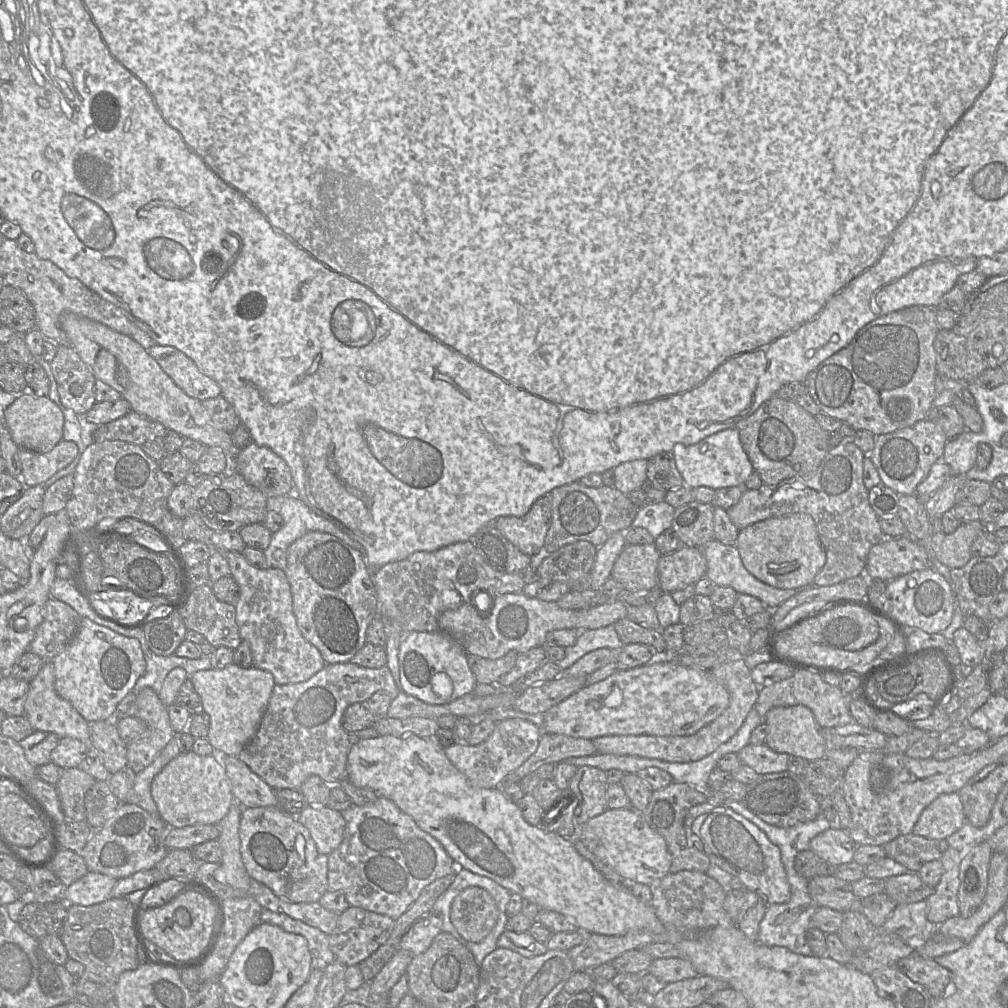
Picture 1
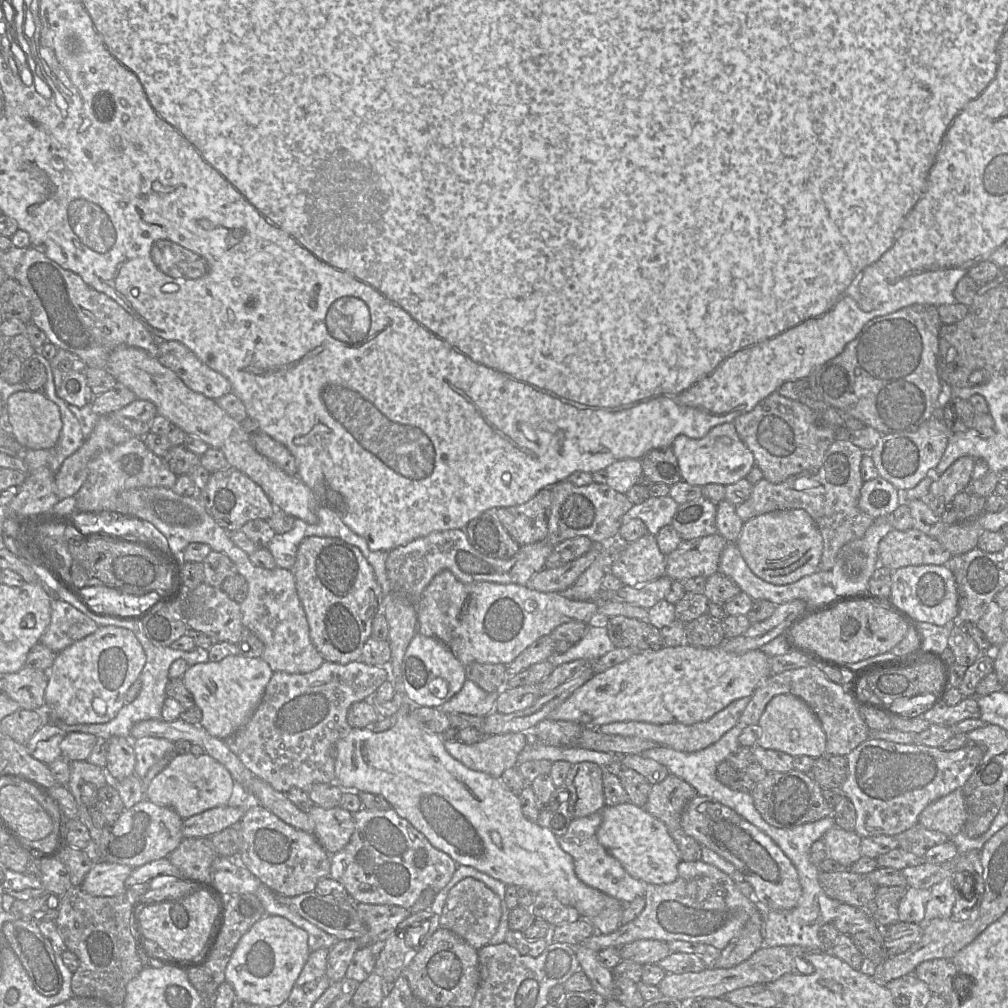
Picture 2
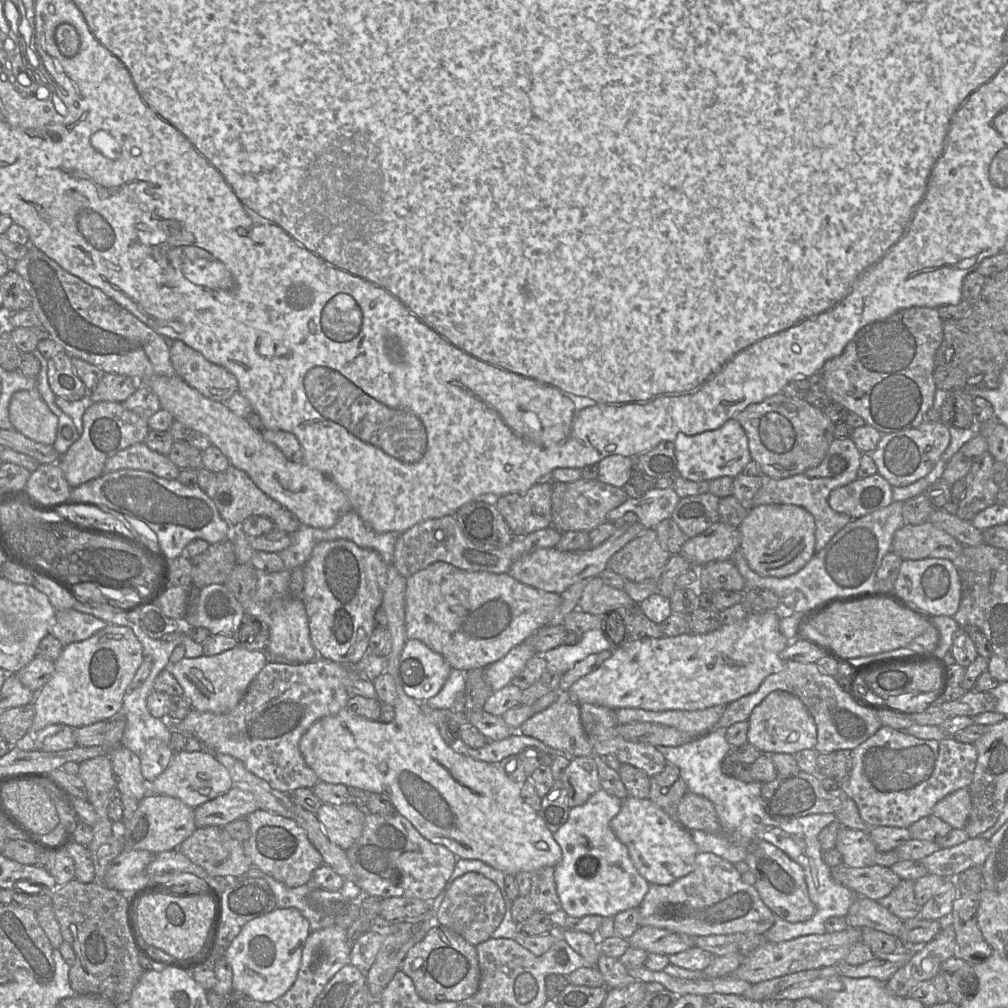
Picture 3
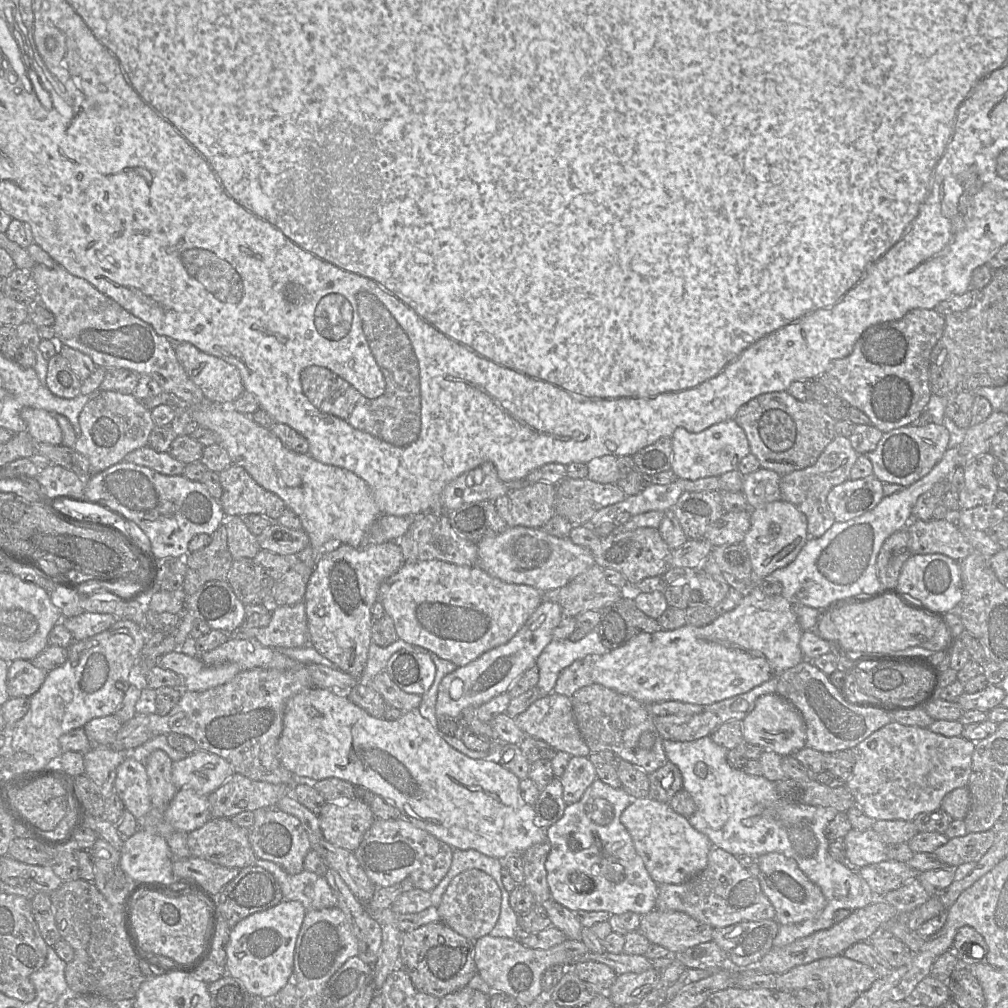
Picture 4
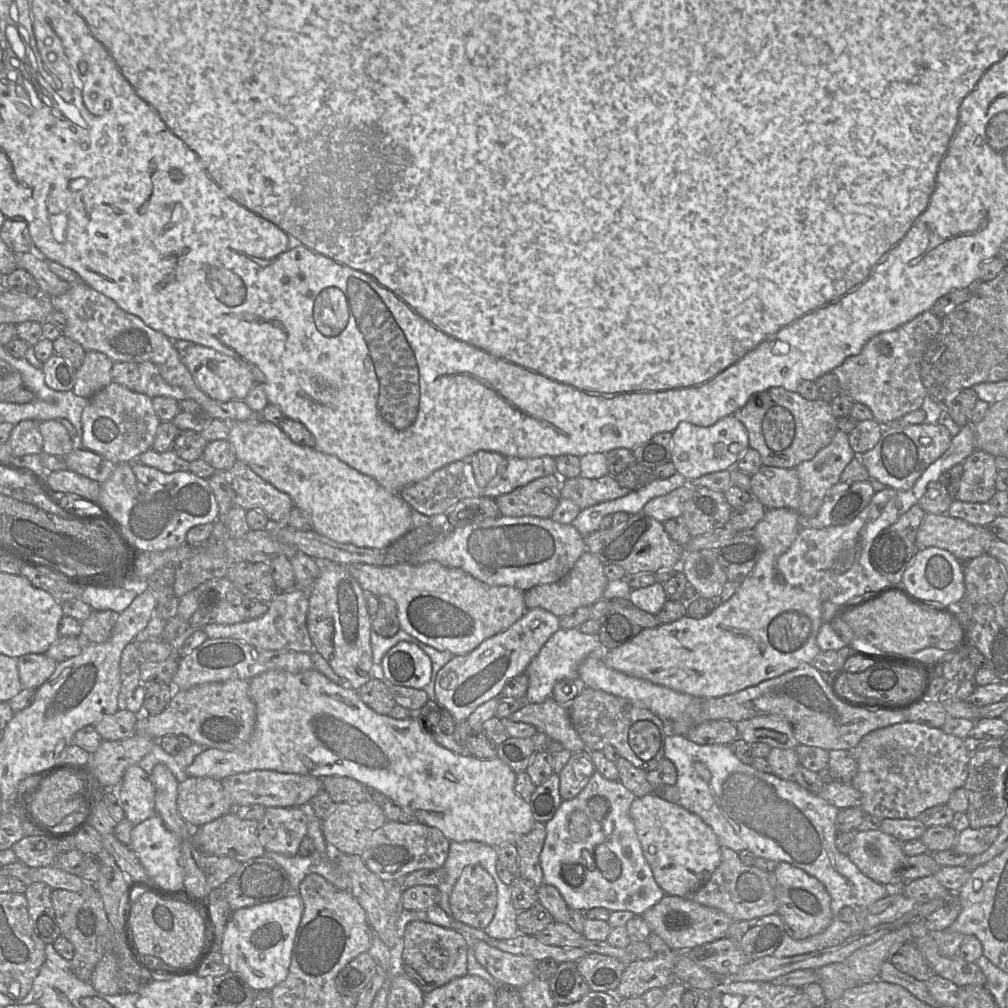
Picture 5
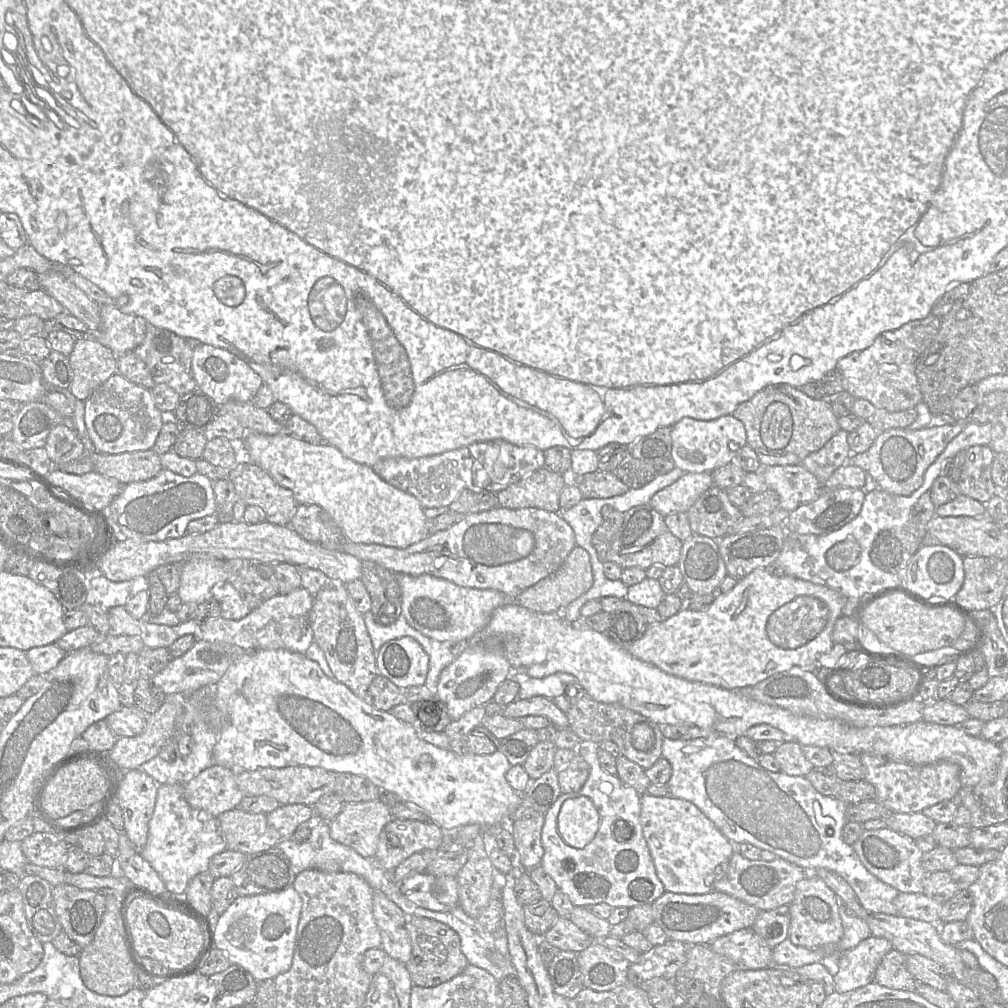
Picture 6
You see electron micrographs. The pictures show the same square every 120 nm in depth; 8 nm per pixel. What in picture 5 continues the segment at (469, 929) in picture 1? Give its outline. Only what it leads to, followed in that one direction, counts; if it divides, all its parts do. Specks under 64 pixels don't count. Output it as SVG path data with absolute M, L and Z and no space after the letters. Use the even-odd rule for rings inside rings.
M466 866L450 896L451 916L484 930L493 919L496 906L497 886L493 877L482 866Z

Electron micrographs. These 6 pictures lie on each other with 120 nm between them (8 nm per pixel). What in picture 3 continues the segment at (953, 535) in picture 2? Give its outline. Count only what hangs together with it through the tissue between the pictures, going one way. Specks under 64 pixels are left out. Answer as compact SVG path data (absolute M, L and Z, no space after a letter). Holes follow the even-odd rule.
M930 522L903 524L893 535L891 550L902 560L941 558L952 561L963 549L955 538Z

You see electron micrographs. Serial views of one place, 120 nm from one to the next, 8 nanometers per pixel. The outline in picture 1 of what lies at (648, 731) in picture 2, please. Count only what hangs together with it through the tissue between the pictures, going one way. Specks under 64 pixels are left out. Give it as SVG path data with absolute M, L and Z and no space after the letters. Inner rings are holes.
M744 660L722 664L711 671L712 676L729 693L729 705L714 721L690 736L650 736L650 735L607 735L592 740L598 754L615 756L638 756L666 762L687 763L703 759L720 745L731 739L744 723L754 707L759 688L753 682L751 670Z

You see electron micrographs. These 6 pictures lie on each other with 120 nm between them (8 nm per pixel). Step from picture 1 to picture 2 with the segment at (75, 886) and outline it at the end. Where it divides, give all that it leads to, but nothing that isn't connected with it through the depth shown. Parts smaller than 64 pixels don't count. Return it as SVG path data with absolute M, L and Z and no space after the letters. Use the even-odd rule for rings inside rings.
M95 861L80 887L93 896L121 895L126 892L125 880L132 870L132 867L124 864Z

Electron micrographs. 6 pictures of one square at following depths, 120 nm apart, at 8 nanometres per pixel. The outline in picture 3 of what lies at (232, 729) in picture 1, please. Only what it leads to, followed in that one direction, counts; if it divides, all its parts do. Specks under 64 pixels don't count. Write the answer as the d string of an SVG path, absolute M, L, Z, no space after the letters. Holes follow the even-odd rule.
M237 646L213 656L183 658L174 665L167 665L184 691L184 695L193 709L217 714L234 709L245 695L250 683L269 662L264 651L250 651Z

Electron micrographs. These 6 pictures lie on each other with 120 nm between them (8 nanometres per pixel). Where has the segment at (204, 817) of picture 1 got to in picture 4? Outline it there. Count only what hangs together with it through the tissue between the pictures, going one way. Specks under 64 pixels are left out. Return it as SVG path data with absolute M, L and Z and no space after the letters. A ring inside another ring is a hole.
M203 750L172 763L174 785L178 789L190 788L203 796L209 796L233 774L234 770L228 761Z

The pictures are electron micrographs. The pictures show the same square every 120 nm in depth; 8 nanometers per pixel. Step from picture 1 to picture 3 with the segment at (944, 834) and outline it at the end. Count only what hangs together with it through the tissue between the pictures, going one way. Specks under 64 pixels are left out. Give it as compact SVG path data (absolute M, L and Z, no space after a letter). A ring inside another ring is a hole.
M968 787L958 789L938 801L932 814L948 823L953 829L965 827L971 811L971 795Z

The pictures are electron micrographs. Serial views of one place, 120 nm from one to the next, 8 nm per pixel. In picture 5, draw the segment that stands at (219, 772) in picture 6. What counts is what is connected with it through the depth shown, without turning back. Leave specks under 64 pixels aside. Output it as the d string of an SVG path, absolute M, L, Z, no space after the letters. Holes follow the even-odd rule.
M190 777L178 786L178 811L192 828L198 828L233 811L225 797L222 781Z

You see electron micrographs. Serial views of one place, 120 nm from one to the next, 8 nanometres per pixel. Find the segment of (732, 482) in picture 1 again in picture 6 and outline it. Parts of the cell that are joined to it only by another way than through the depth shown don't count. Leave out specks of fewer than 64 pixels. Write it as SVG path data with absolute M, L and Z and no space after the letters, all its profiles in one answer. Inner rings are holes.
M731 414L713 420L685 417L671 427L671 439L671 458L675 466L692 473L712 472L732 462L737 452L729 448L730 442L735 442L740 447L747 444L744 424Z

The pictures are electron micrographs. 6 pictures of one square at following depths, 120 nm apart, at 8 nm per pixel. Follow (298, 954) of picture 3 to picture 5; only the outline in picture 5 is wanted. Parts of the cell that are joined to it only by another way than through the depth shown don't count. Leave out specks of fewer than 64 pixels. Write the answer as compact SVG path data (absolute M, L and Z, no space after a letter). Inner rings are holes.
M290 893L273 902L233 911L225 927L219 951L227 960L229 970L241 975L256 992L271 991L288 975L295 936L304 905L298 893Z

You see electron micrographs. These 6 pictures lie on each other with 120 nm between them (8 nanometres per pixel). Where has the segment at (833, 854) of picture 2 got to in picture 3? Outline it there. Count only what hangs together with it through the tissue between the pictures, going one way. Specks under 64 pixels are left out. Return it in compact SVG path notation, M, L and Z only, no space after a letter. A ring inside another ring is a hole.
M841 827L835 848L842 854L843 864L852 868L875 865L877 849L868 831Z

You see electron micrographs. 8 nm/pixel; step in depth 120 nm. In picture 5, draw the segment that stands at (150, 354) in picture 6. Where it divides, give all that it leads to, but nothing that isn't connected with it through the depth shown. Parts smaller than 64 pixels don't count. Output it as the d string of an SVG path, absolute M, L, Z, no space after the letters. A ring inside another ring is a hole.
M151 362L139 364L140 383L134 391L143 393L151 399L158 396L167 396L178 402L187 399L187 394L177 386L168 384L160 375L158 367Z

